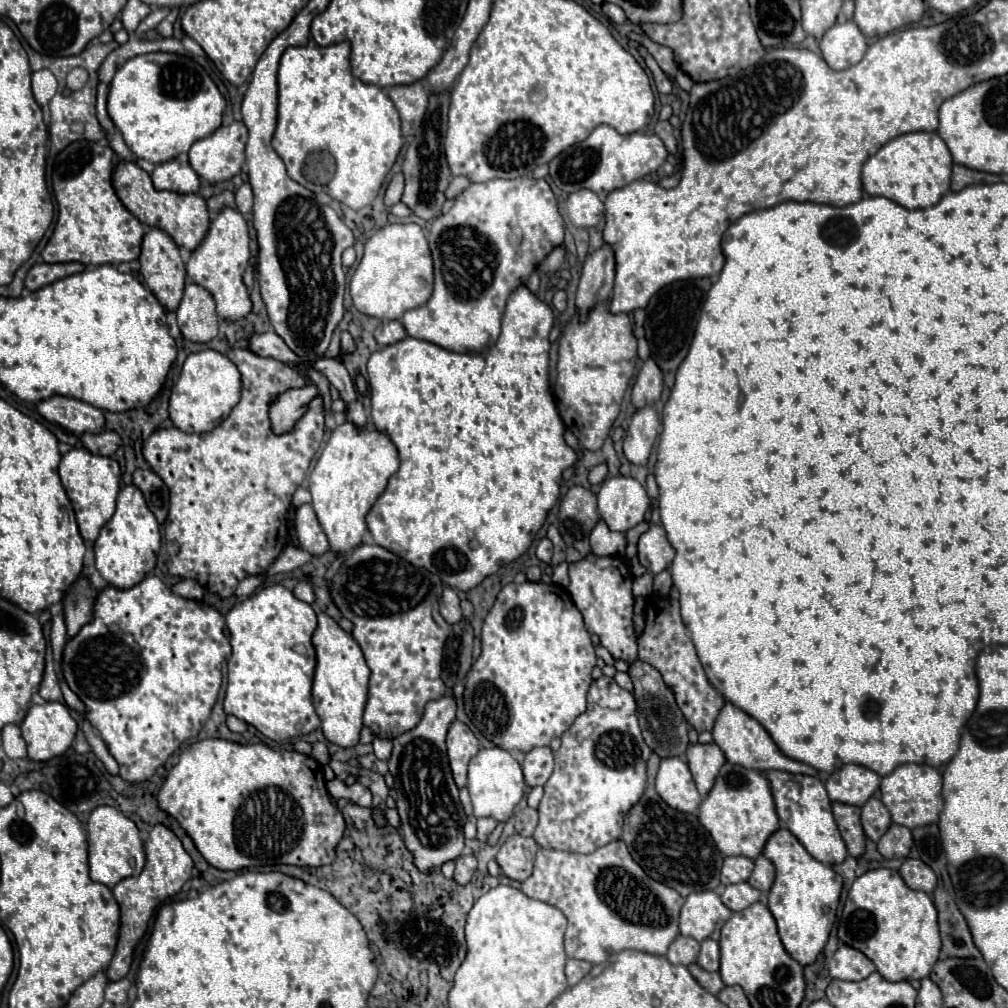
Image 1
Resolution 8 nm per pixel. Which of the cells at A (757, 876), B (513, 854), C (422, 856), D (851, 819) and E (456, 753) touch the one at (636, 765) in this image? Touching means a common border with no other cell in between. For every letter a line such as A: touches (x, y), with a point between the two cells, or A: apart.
A: apart
B: touches (535, 841)
C: apart
D: apart
E: apart

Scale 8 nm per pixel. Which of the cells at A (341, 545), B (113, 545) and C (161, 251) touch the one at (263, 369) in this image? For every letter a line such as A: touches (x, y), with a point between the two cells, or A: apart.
A: touches (314, 459)
B: touches (162, 537)
C: apart

